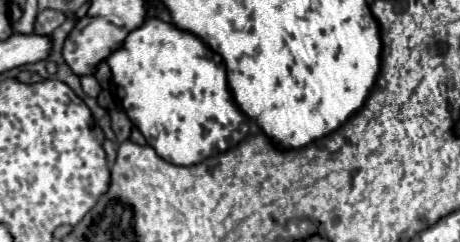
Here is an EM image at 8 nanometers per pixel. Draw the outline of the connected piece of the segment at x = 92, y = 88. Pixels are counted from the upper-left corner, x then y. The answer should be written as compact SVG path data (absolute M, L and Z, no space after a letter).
M83 76L81 78L81 86L83 86L83 92L87 94L87 96L91 96L91 98L97 98L97 94L99 94L99 84L97 84L97 80L95 80L95 76Z

